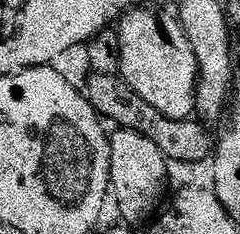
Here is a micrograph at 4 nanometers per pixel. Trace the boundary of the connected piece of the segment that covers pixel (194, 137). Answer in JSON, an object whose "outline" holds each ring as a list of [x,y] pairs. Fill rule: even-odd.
{"outline":[[[93,72],[83,91],[98,116],[110,125],[117,124],[113,126],[118,129],[126,128],[135,134],[143,134],[143,138],[151,138],[151,142],[155,142],[155,146],[159,146],[159,150],[165,155],[166,161],[178,160],[181,164],[197,164],[200,160],[210,159],[211,132],[209,136],[208,130],[205,129],[208,127],[204,123],[193,118],[176,120],[159,114],[159,110],[155,110],[155,106],[150,106],[148,102],[143,102],[143,98],[139,98],[139,94],[135,94],[135,90],[131,90],[131,86],[126,80],[122,80],[120,75]]]}

